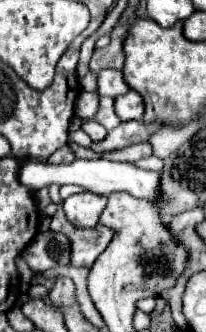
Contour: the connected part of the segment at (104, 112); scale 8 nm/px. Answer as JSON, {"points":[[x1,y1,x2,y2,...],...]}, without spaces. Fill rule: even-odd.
{"points":[[101,98,99,112,97,112,97,116,95,116,93,120,97,120,99,124,103,124,107,130,119,126,121,120,117,118,117,114,115,114,115,110,113,110,113,98]]}

